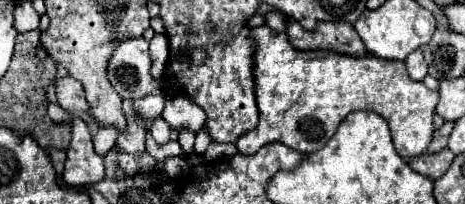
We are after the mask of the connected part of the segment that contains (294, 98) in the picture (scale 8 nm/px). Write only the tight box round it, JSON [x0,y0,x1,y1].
[237,27,439,159]

